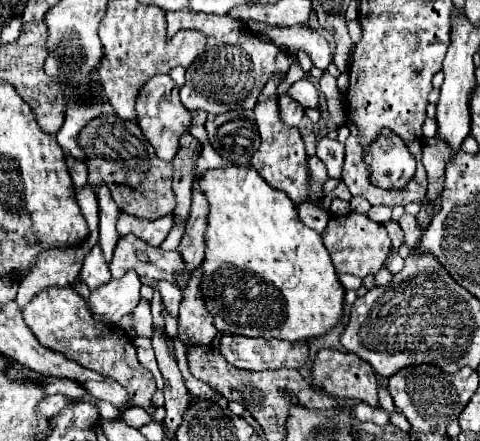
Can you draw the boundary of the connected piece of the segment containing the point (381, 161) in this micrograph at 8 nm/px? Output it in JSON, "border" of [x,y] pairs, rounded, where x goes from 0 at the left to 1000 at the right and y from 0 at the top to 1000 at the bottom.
{"border":[[[792,295],[758,349],[758,372],[767,376],[775,417],[800,431],[842,426],[867,385],[867,363],[858,363],[846,327],[817,295]]]}

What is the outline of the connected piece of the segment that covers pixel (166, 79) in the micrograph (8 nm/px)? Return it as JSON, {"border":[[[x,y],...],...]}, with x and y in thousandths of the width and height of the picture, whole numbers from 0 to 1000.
{"border":[[[350,168],[317,172],[317,181],[300,186],[292,218],[283,222],[283,281],[300,299],[304,317],[321,331],[325,354],[358,367],[358,358],[371,345],[371,317],[375,317],[379,299],[388,299],[396,290],[396,254],[375,231],[371,195],[363,190],[363,181]]]}

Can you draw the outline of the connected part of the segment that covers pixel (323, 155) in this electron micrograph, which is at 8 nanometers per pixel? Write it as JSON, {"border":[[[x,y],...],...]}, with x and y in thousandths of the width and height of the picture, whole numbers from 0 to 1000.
{"border":[[[667,317],[663,327],[663,340],[658,340],[658,354],[679,372],[679,376],[692,376],[683,381],[683,399],[688,404],[708,404],[708,363],[717,358],[717,345],[713,345],[713,331],[700,322],[700,317]]]}

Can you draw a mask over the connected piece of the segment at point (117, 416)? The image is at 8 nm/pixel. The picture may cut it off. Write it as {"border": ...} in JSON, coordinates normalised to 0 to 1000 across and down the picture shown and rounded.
{"border":[[[179,893],[169,902],[160,902],[154,907],[148,907],[150,912],[160,909],[185,909],[202,918],[208,927],[208,943],[217,950],[233,950],[233,952],[254,952],[254,937],[250,930],[242,923],[238,923],[227,912],[221,912],[217,907],[202,905],[188,893]]]}

